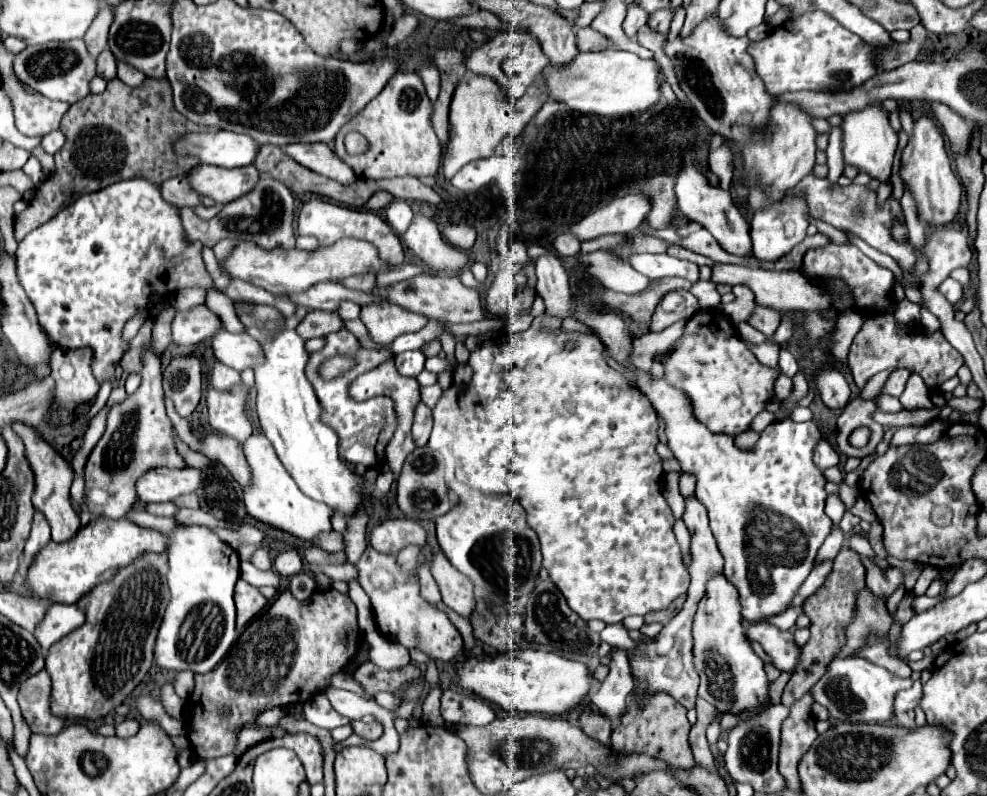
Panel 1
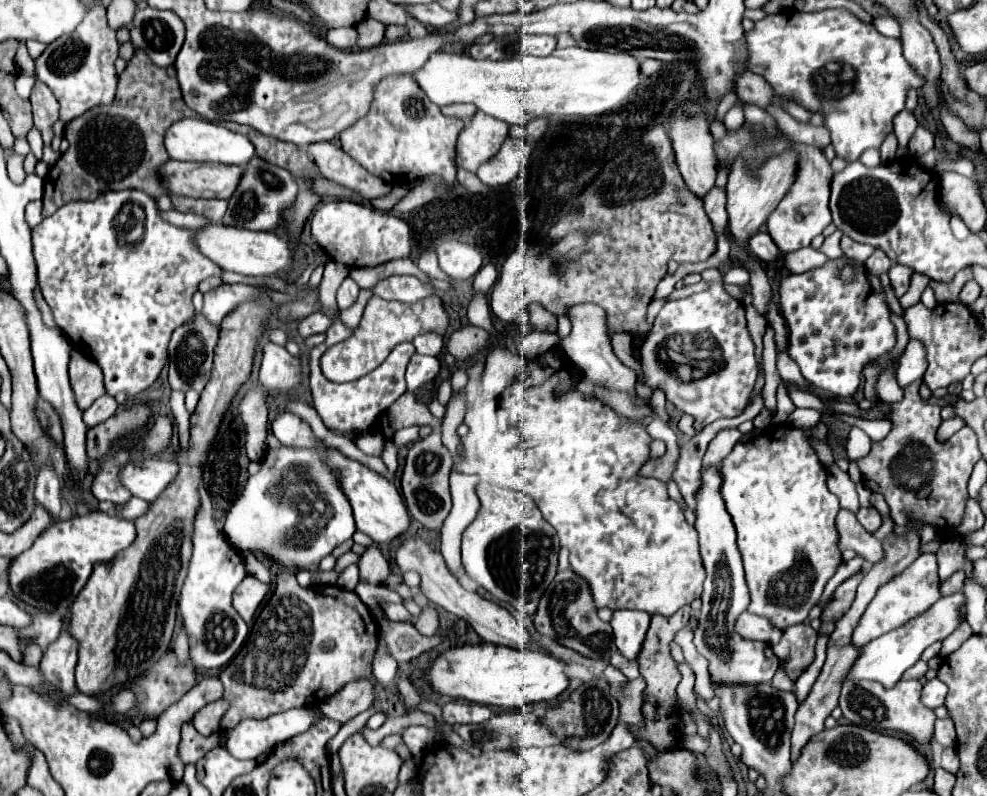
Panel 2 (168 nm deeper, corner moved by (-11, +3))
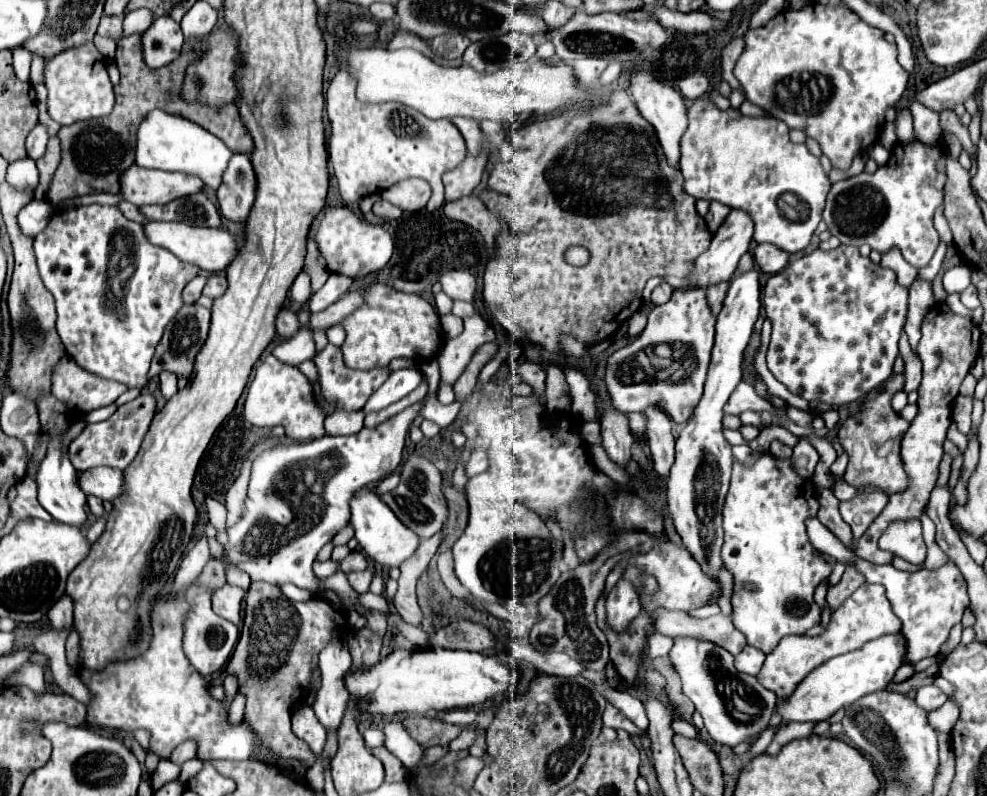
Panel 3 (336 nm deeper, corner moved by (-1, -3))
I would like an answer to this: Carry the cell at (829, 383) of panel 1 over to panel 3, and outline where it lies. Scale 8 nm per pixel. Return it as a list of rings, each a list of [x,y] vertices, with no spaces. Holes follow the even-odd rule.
[[[839,246],[835,250],[813,250],[811,254],[805,254],[801,258],[795,258],[791,260],[781,272],[773,274],[767,282],[765,282],[765,288],[763,288],[763,304],[765,304],[765,314],[767,318],[771,320],[773,324],[773,332],[771,332],[771,344],[769,344],[769,350],[767,350],[767,366],[771,370],[771,374],[781,382],[785,384],[793,394],[805,398],[805,400],[817,400],[817,402],[823,402],[823,404],[829,404],[829,406],[843,406],[843,404],[849,404],[853,400],[859,400],[863,398],[871,388],[875,388],[879,382],[887,380],[889,374],[893,372],[893,362],[897,358],[897,342],[899,342],[899,336],[901,336],[901,328],[905,324],[905,314],[907,314],[907,288],[899,286],[895,282],[895,274],[887,268],[883,268],[881,264],[873,264],[869,258],[863,258],[859,254],[859,248],[855,246]]]

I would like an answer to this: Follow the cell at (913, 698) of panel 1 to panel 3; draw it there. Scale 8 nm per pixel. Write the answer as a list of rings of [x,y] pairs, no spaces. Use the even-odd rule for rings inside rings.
[[[921,686],[917,690],[915,702],[917,702],[917,706],[921,706],[923,710],[929,712],[929,710],[935,710],[935,708],[943,706],[947,702],[947,696],[937,686]]]

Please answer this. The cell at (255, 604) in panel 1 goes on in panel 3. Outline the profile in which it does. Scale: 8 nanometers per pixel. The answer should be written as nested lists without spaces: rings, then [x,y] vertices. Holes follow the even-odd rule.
[[[231,584],[221,586],[213,594],[213,610],[215,610],[215,614],[219,614],[225,620],[240,626],[242,622],[241,602],[243,602],[243,596],[245,596],[245,590],[237,588],[237,586],[231,586]]]

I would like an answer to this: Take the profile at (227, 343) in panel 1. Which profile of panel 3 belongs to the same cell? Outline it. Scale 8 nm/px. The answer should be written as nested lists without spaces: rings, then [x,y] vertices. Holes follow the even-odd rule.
[[[267,354],[255,370],[255,378],[253,378],[247,398],[245,398],[243,416],[253,426],[273,428],[273,426],[281,424],[285,428],[287,438],[297,440],[297,442],[321,438],[325,434],[325,430],[323,430],[325,412],[315,402],[309,380],[299,372],[299,368],[277,360],[273,354]]]

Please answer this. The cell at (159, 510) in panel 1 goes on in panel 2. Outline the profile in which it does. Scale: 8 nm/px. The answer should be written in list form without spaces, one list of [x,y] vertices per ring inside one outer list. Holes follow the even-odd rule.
[[[131,498],[131,500],[127,500],[127,504],[117,508],[115,514],[123,520],[135,520],[135,518],[143,516],[143,512],[147,512],[147,506],[149,506],[149,502],[143,502],[139,498]]]

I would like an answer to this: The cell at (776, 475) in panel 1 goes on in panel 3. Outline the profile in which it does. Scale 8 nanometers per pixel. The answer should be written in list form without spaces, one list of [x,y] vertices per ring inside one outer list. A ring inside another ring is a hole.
[[[759,452],[753,466],[743,466],[741,462],[733,460],[733,476],[731,486],[723,506],[723,562],[725,568],[733,574],[737,590],[731,596],[733,606],[733,624],[741,630],[747,638],[747,644],[763,650],[769,654],[783,636],[789,634],[805,634],[811,626],[817,626],[821,620],[819,606],[813,600],[815,588],[829,578],[833,572],[835,562],[819,554],[817,548],[809,542],[805,520],[815,518],[819,510],[819,502],[815,498],[815,486],[811,480],[799,476],[793,470],[791,458],[779,458],[771,452]],[[745,586],[755,586],[755,592],[745,590]]]

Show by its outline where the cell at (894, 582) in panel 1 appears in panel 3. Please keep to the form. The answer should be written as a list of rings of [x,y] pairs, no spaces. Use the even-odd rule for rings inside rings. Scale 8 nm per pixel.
[[[817,490],[817,500],[821,502],[821,510],[817,514],[819,522],[823,526],[827,526],[847,548],[855,550],[855,538],[847,526],[847,522],[841,518],[837,506],[839,506],[839,500],[833,496],[831,490]]]

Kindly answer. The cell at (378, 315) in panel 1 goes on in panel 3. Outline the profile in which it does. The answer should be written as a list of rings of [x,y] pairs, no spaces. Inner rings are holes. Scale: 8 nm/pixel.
[[[373,284],[365,296],[365,304],[349,314],[341,326],[347,338],[341,346],[343,362],[353,370],[373,370],[387,366],[393,358],[413,358],[427,362],[443,344],[437,310],[417,294],[399,292],[387,284]]]

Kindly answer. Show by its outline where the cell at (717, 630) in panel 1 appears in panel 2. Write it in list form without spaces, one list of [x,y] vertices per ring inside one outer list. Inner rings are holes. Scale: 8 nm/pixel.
[[[719,464],[701,472],[701,488],[695,492],[695,530],[699,532],[699,548],[701,558],[707,570],[705,588],[703,588],[703,606],[699,614],[699,628],[695,632],[695,646],[699,654],[709,660],[711,680],[727,680],[737,684],[759,684],[771,682],[773,674],[779,668],[779,660],[773,654],[769,644],[743,640],[733,630],[733,620],[747,610],[747,584],[743,580],[741,556],[735,542],[735,526],[731,522],[729,512],[725,510],[725,502],[721,496],[723,476],[719,472]]]

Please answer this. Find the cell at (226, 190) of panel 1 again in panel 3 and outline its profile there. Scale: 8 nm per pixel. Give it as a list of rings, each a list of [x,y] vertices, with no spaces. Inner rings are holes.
[[[131,166],[121,174],[121,192],[135,206],[169,204],[177,198],[205,192],[205,182],[193,174]]]

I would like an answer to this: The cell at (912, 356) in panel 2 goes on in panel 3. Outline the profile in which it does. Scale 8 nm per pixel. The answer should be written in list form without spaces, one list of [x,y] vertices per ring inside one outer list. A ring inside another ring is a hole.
[[[913,282],[909,286],[909,314],[907,314],[907,322],[905,322],[905,332],[909,336],[909,344],[915,352],[919,338],[921,338],[921,320],[923,316],[933,308],[935,298],[931,292],[931,282]]]

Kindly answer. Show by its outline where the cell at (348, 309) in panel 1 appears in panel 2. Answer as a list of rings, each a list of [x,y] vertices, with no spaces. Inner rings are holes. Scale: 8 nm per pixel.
[[[345,278],[343,280],[343,284],[339,286],[339,290],[337,290],[337,304],[339,304],[339,308],[343,310],[343,308],[349,308],[353,302],[355,302],[355,296],[359,296],[359,286],[357,286],[357,282],[353,280],[353,278]]]

